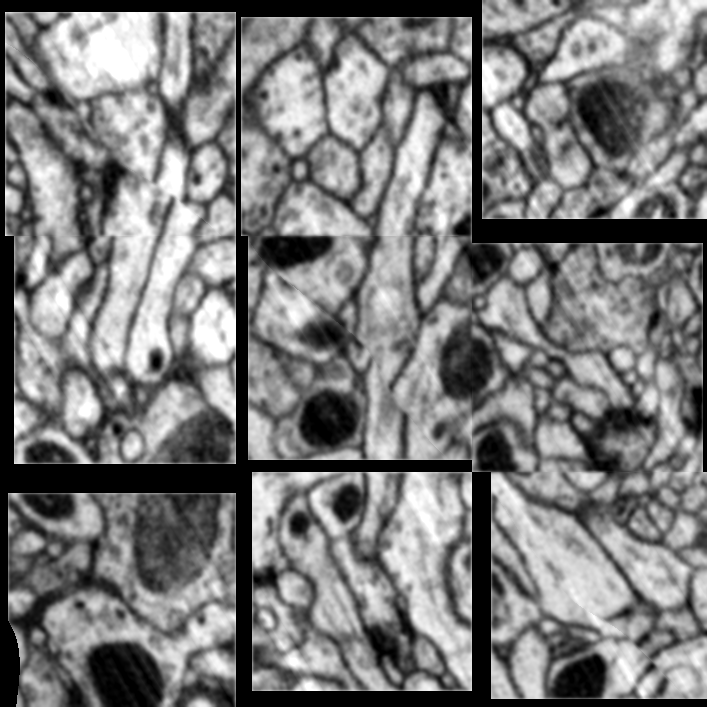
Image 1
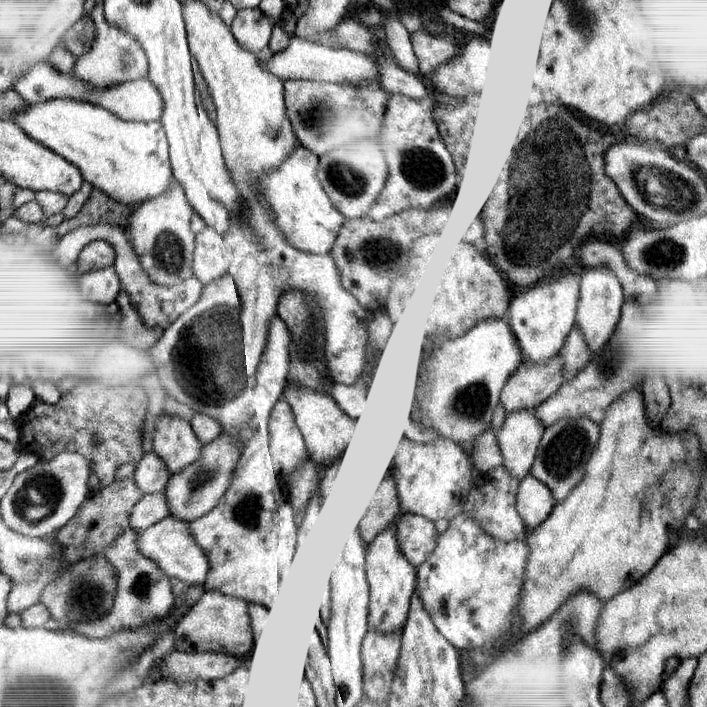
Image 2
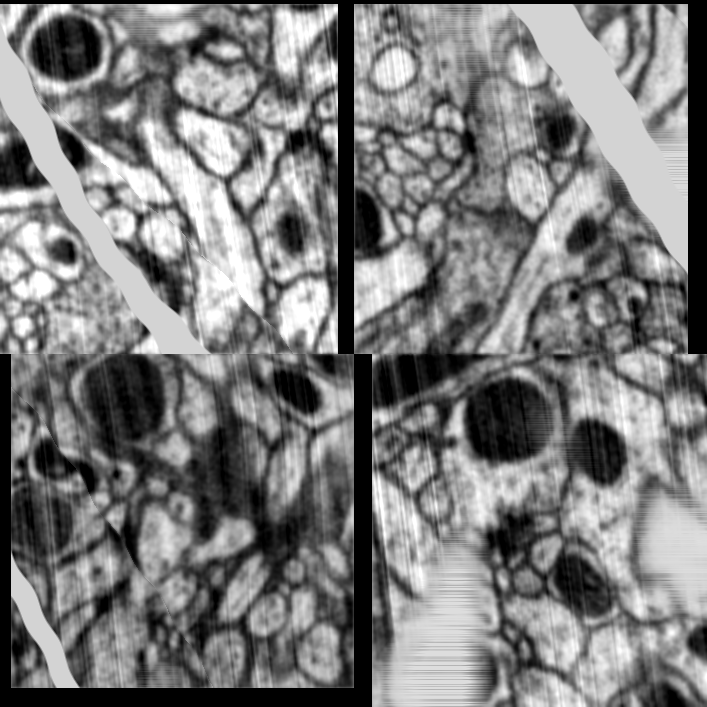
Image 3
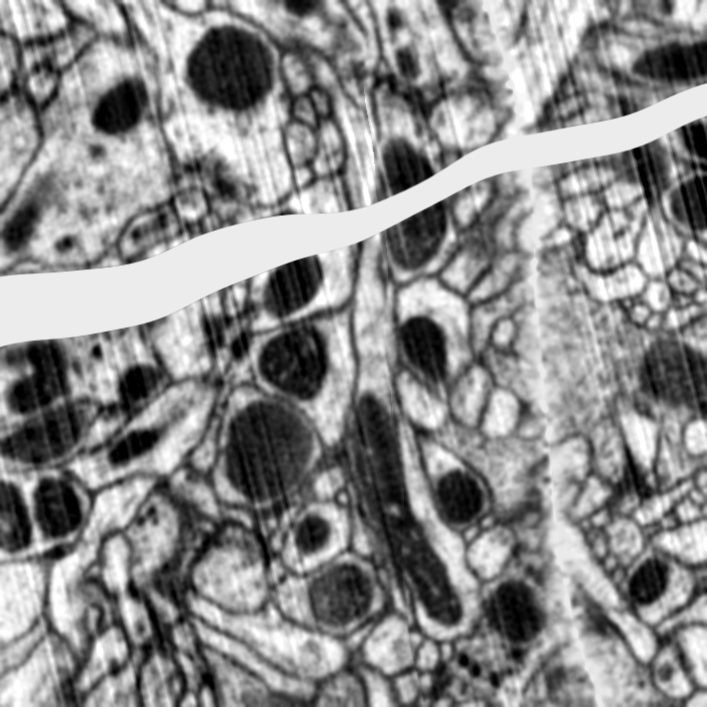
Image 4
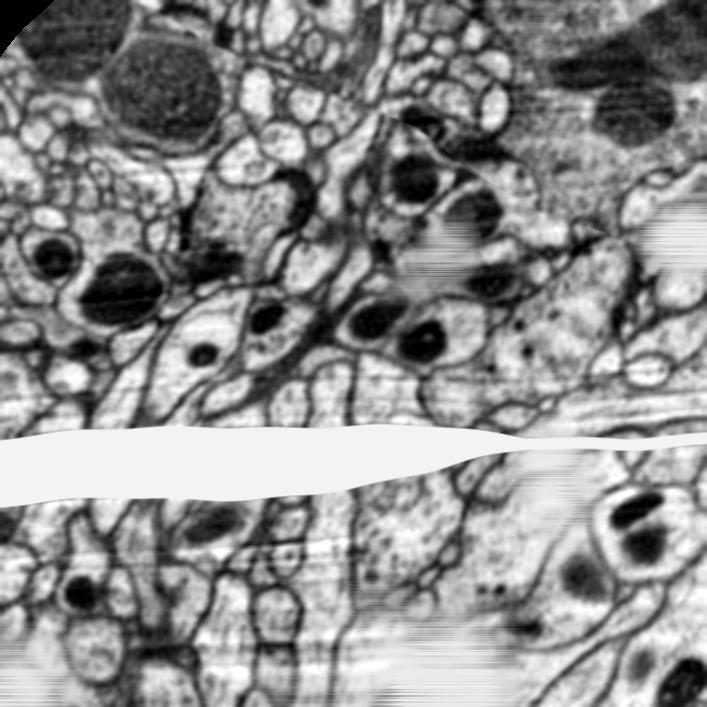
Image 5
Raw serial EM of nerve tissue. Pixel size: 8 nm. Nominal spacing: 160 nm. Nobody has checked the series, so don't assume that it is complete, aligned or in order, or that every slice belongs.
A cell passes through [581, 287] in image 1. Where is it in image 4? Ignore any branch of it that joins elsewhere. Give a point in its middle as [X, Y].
[574, 355]

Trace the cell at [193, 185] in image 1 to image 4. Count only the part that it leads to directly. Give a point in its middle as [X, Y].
[192, 204]

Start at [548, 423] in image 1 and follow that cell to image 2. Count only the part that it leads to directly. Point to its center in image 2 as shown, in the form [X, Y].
[101, 285]

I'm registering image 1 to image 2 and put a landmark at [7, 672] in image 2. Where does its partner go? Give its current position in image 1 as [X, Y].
[693, 43]

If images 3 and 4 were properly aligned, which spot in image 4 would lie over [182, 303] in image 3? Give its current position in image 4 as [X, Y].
[518, 318]

